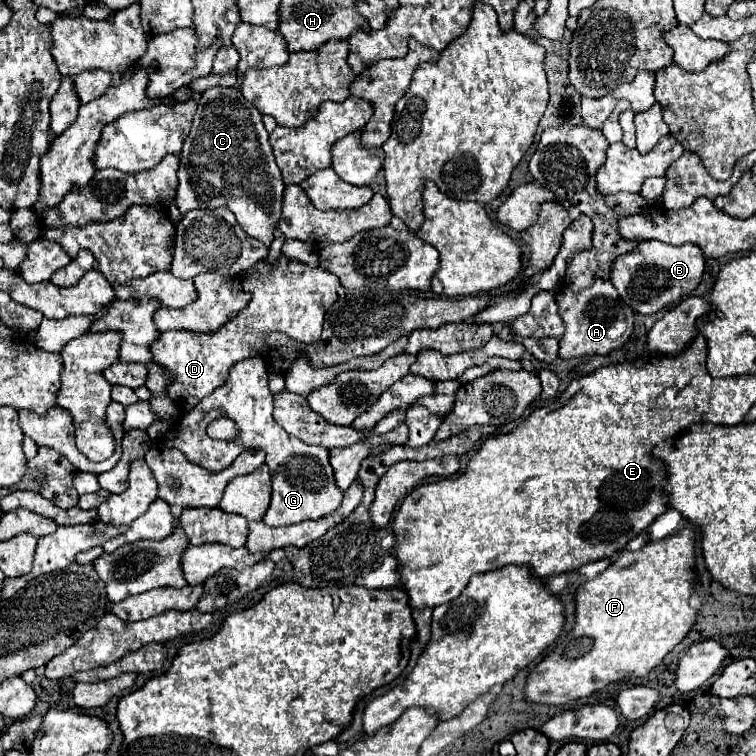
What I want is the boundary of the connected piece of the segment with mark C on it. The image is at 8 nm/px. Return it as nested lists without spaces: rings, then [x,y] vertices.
[[[212,87],[204,91],[198,101],[198,109],[194,115],[192,131],[184,141],[180,153],[180,169],[178,169],[178,191],[176,191],[176,205],[184,215],[190,209],[218,209],[228,207],[234,215],[238,225],[244,229],[246,235],[262,241],[266,247],[272,245],[278,221],[282,215],[282,199],[284,199],[284,179],[280,169],[274,161],[272,147],[268,143],[268,131],[264,129],[262,115],[248,103],[242,93],[234,87]]]

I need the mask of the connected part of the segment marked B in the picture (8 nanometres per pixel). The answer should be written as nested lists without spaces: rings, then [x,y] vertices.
[[[644,241],[634,251],[616,257],[610,263],[610,269],[612,269],[610,271],[612,285],[618,289],[620,297],[632,307],[632,311],[636,311],[640,315],[654,315],[660,309],[680,301],[682,297],[688,297],[698,287],[702,273],[704,273],[704,255],[694,243],[686,243],[686,245],[676,247],[676,245],[666,245],[662,241]]]

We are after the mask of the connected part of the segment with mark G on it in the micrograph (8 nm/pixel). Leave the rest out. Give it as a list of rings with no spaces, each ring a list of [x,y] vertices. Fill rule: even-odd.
[[[262,357],[238,361],[230,369],[226,383],[216,387],[212,395],[204,397],[190,413],[184,413],[176,427],[164,435],[164,441],[210,473],[226,469],[244,449],[262,449],[266,453],[266,465],[272,473],[272,503],[264,515],[264,523],[270,527],[286,527],[328,515],[340,507],[344,497],[344,491],[336,485],[334,479],[334,469],[328,461],[328,449],[306,445],[300,439],[290,437],[272,419],[272,393]],[[218,417],[230,417],[236,421],[240,437],[234,441],[210,439],[206,435],[206,425]]]

